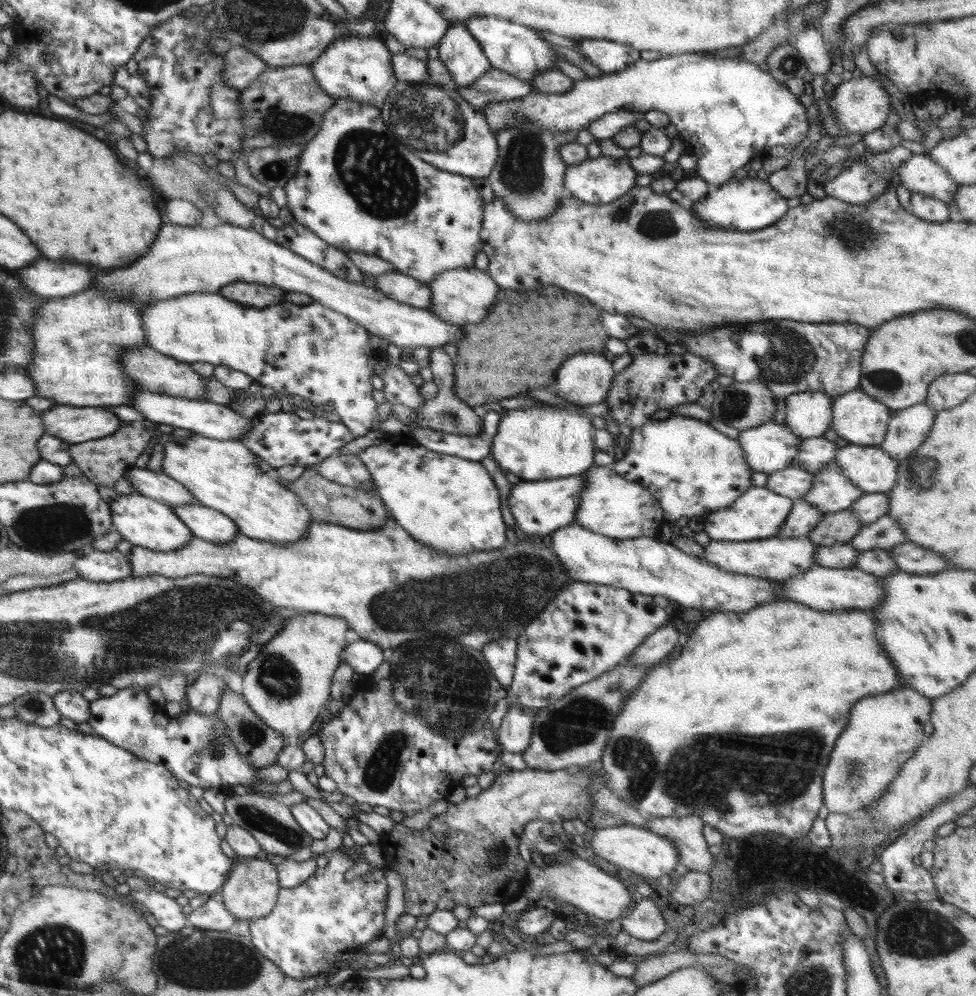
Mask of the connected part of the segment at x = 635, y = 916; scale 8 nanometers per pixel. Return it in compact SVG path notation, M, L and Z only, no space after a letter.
M642 898L628 917L622 918L622 930L640 940L656 940L664 934L666 921L651 898Z

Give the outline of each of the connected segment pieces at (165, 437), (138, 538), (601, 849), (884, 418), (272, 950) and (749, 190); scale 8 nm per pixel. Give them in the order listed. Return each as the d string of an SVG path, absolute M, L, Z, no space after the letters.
M160 426L148 431L164 447L161 471L183 484L201 505L231 518L244 536L273 544L290 544L307 535L307 526L314 522L301 498L288 486L280 485L282 479L271 470L267 473L260 471L257 454L240 441L218 440L198 434L179 437L171 435L169 428Z
M136 491L118 495L112 501L114 530L133 545L162 552L181 549L193 540L194 533L174 514L173 507L159 500L145 497Z
M626 824L595 829L595 834L592 836L592 840L590 840L590 848L586 848L586 851L592 852L593 856L598 856L598 858L604 858L604 860L607 860L610 864L614 864L614 866L618 866L622 870L630 870L634 874L640 874L648 878L659 879L664 874L672 873L675 868L682 870L679 865L679 854L673 842L642 826Z
M856 388L834 398L829 434L841 444L876 446L884 440L888 421L892 418L893 413L884 403L878 402L875 398Z
M343 848L332 851L329 863L325 868L317 868L316 872L292 888L279 888L277 902L265 917L249 920L249 938L252 944L281 969L284 974L295 979L315 977L320 973L335 971L336 952L358 952L366 943L382 936L384 928L384 913L388 901L388 885L384 876L385 868L371 869L353 880L346 880L344 873L348 872L354 863L358 862L354 852Z
M733 178L719 187L711 187L707 195L706 198L687 205L701 222L717 228L732 228L742 232L766 228L776 224L789 210L787 200L768 181L759 179Z

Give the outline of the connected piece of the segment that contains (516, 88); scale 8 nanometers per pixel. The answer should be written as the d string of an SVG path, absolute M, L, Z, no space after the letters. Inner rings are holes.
M491 67L472 84L458 86L456 90L477 112L482 112L492 101L516 100L530 92L530 84L503 70Z

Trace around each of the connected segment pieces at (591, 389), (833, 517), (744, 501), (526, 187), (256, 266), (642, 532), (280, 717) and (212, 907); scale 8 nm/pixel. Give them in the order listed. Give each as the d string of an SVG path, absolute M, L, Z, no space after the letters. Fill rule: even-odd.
M601 352L576 353L560 365L556 373L556 380L548 388L556 396L560 396L566 402L571 402L574 405L598 404L607 397L615 374L612 370L612 362L606 359Z
M850 508L835 513L827 513L807 534L810 542L822 547L848 543L864 526Z
M750 487L727 509L707 514L703 531L714 541L755 541L775 536L784 524L793 499L776 494L764 487Z
M531 122L503 128L497 135L498 162L487 178L493 193L498 199L504 200L504 205L508 207L508 211L512 211L516 219L546 219L554 214L558 205L562 204L567 165L560 158L560 146L570 144L573 140L587 148L595 138L592 134L588 134L586 128L562 133L556 130L541 130Z
M164 223L160 227L158 240L147 253L129 266L107 270L107 273L99 270L90 287L101 286L115 294L115 298L131 298L154 304L188 293L217 293L224 285L237 281L306 293L314 301L345 314L369 333L402 348L442 347L447 342L459 341L465 335L462 325L447 322L427 308L410 306L378 289L347 282L255 230L228 223L209 229L200 224L182 226Z
M594 463L581 475L585 478L585 487L581 490L579 508L575 514L576 524L596 534L618 540L660 536L666 518L658 501L649 490L622 478L614 472L611 465L600 466Z
M303 612L303 615L287 619L280 634L272 637L272 640L256 653L256 659L250 662L246 672L242 674L240 696L270 729L293 740L297 737L303 738L316 717L324 715L330 701L333 674L340 665L340 654L346 648L348 630L348 624L344 622L344 618L319 613Z
M218 895L211 896L203 906L187 915L186 919L190 927L212 931L228 931L236 921L233 914L224 908Z

